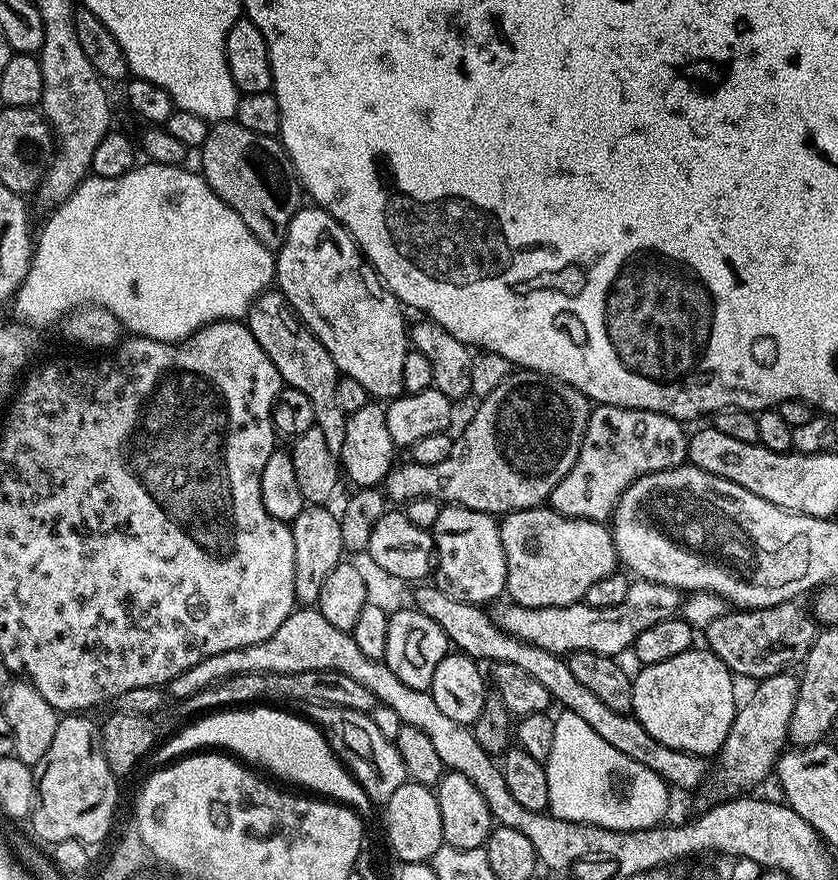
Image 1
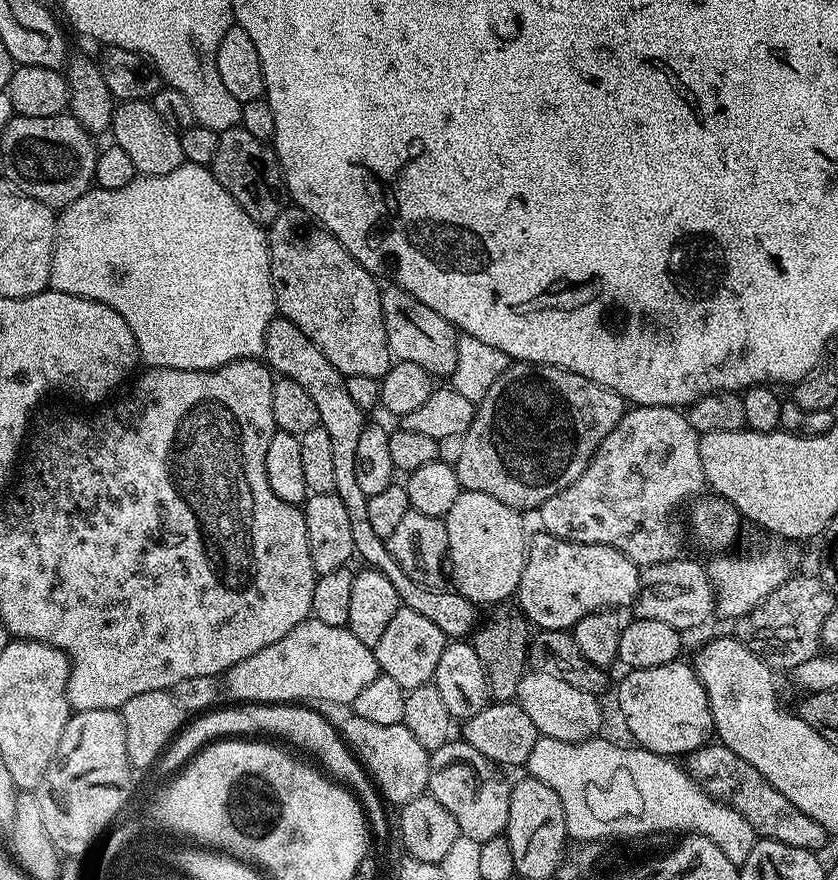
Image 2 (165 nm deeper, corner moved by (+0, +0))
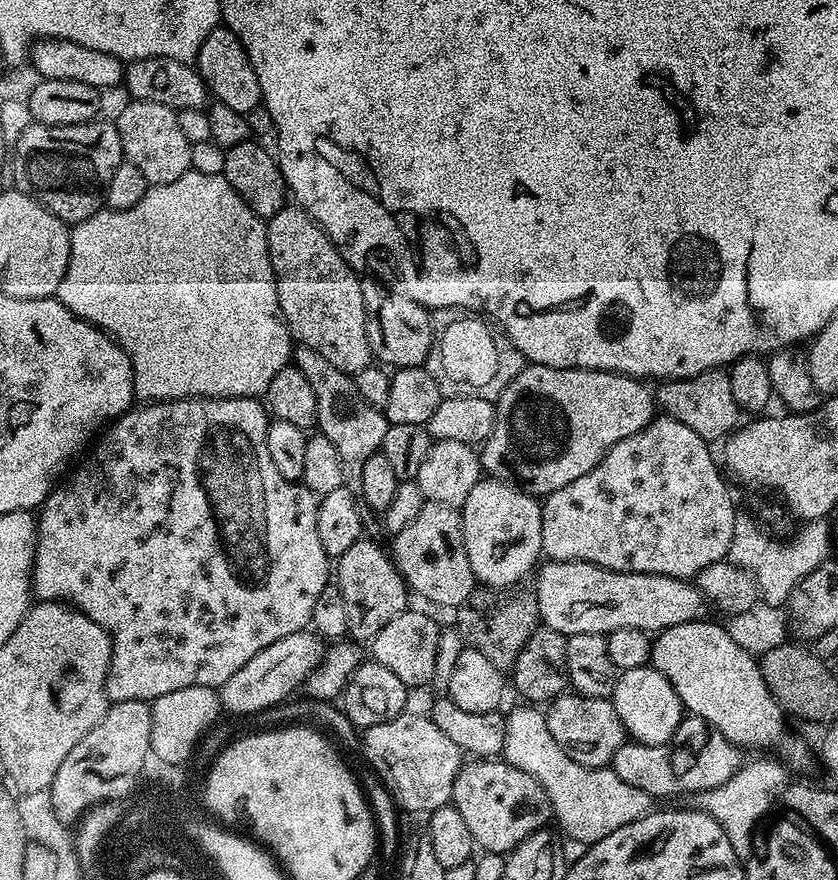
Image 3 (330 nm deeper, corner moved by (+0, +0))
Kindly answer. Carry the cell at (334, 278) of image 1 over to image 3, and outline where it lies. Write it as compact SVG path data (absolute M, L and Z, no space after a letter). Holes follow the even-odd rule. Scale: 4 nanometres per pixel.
M285 206L278 214L267 217L268 253L272 269L276 275L278 302L292 333L293 341L310 350L318 350L322 358L327 358L338 370L355 374L369 367L374 357L370 342L366 338L366 306L362 298L361 277L357 269L344 261L334 242L316 225L315 220L299 206Z

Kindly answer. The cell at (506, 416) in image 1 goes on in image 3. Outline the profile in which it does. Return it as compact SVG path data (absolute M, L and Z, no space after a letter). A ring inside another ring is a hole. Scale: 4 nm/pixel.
M529 363L495 400L494 430L479 449L480 467L493 480L514 484L530 495L543 498L562 486L590 474L594 466L622 438L638 434L657 415L654 392L645 381L620 372L599 372L589 368L555 368Z

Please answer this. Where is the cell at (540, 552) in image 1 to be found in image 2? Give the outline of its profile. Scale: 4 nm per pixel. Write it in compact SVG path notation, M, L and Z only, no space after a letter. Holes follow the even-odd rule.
M543 530L537 531L537 533L537 536L533 535L531 539L529 539L528 556L524 559L524 569L522 570L522 578L520 579L520 586L518 589L518 597L520 596L520 600L518 599L518 607L537 629L547 630L549 628L558 628L561 630L571 630L579 620L586 618L586 614L601 612L604 608L619 608L624 610L629 606L635 605L642 587L640 583L641 569L634 562L630 562L630 558L626 558L626 554L622 554L610 546L583 544L582 542L574 542L573 540L563 540Z

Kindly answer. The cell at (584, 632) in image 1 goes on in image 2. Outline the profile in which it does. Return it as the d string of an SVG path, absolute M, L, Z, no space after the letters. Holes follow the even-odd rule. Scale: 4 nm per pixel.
M677 558L670 562L658 562L640 573L642 585L634 605L635 615L641 620L666 622L681 630L700 628L716 611L716 595L708 577L708 569L696 560Z

